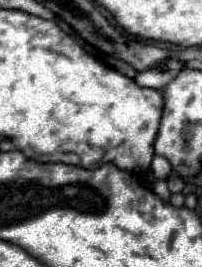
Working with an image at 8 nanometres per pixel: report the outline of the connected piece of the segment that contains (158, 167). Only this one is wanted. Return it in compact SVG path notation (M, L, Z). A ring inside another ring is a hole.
M154 155L154 159L152 159L152 171L154 171L154 177L166 179L170 175L170 171L172 171L172 165L170 165L170 161L166 157Z

